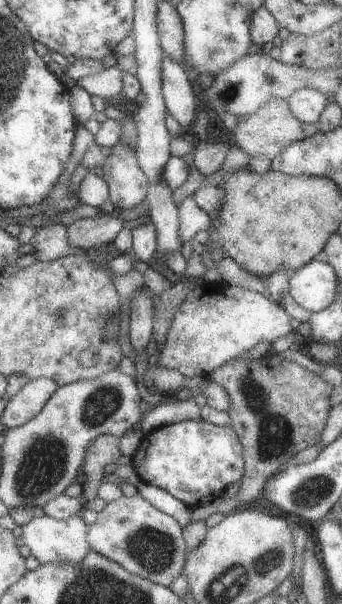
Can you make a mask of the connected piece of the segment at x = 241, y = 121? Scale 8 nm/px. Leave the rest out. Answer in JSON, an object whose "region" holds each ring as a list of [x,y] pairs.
{"region":[[[272,97],[268,102],[264,102],[255,114],[244,116],[244,118],[238,117],[238,124],[236,124],[232,133],[237,146],[252,157],[263,154],[273,160],[280,155],[284,148],[306,138],[302,130],[303,124],[304,122],[300,122],[298,118],[294,117],[286,99]]]}

